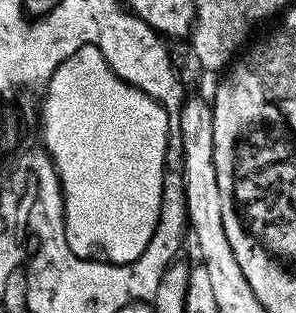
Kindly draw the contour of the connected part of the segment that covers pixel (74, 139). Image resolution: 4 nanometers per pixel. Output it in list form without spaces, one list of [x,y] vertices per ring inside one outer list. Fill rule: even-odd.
[[[79,42],[79,46],[75,46],[75,50],[71,50],[71,54],[63,54],[63,58],[59,58],[59,62],[55,62],[55,66],[51,66],[53,74],[47,74],[48,82],[39,82],[39,86],[35,86],[33,90],[33,100],[21,100],[21,112],[35,106],[41,112],[41,120],[43,120],[43,136],[27,136],[23,138],[25,144],[25,152],[43,152],[45,151],[50,165],[59,172],[59,183],[62,188],[62,200],[65,203],[65,244],[69,244],[67,248],[77,250],[79,254],[89,254],[89,252],[97,252],[103,250],[107,254],[107,270],[127,270],[127,266],[135,266],[135,262],[143,262],[143,254],[147,254],[147,250],[151,250],[151,242],[155,242],[155,234],[159,234],[159,222],[163,222],[163,210],[171,203],[172,199],[165,196],[163,190],[163,173],[166,170],[166,142],[172,137],[173,131],[169,128],[168,114],[165,108],[151,99],[145,92],[129,85],[119,79],[109,64],[105,62],[105,54],[98,49],[98,43],[95,42]],[[51,118],[68,118],[71,123],[53,122]],[[103,198],[103,222],[99,222],[95,226],[95,222],[91,218],[95,218],[99,214],[99,201]]]

